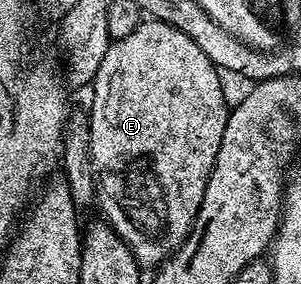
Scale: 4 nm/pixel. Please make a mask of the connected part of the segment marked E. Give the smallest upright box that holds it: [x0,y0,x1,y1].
[88,19,230,267]

